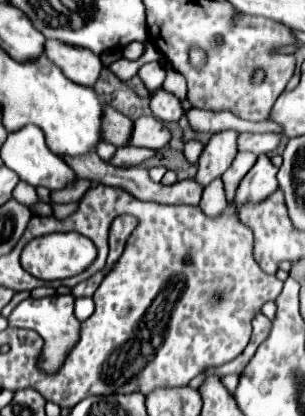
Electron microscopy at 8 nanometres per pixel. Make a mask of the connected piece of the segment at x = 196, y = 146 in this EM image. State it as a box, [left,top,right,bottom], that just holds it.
[185,140,203,162]

